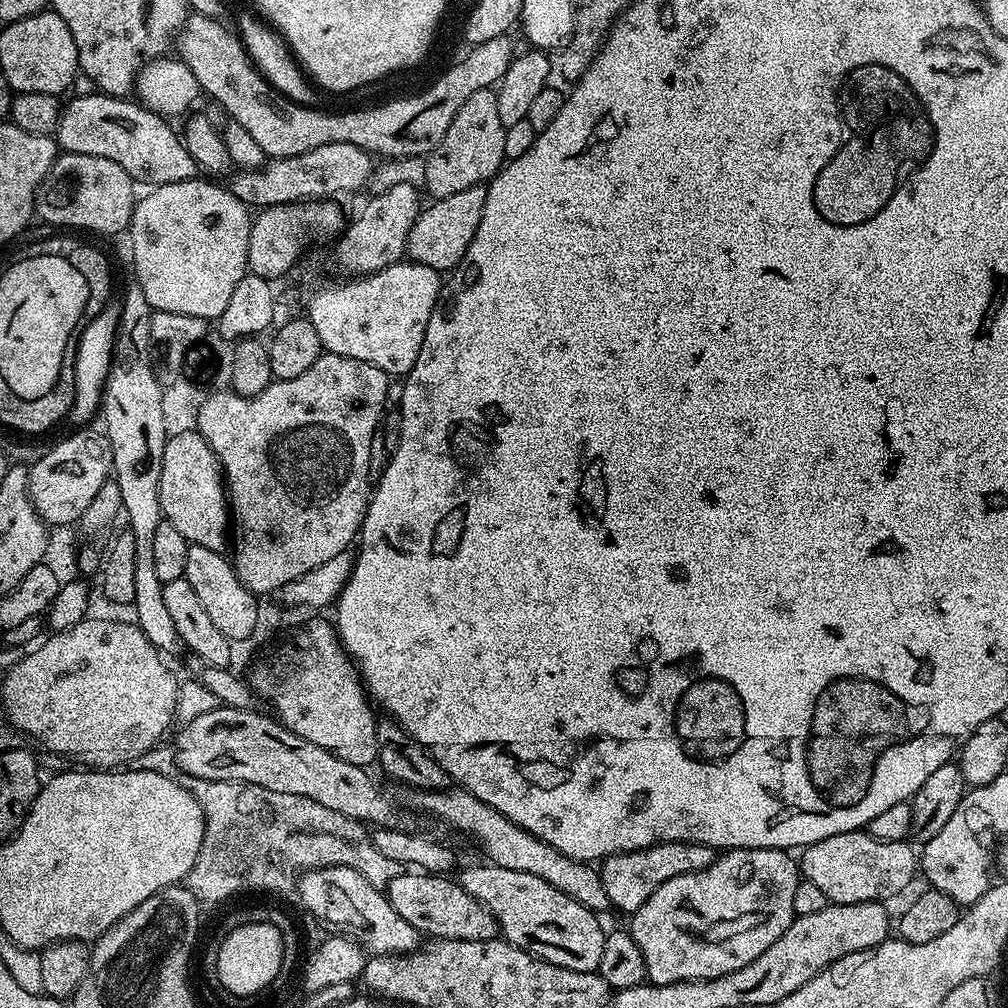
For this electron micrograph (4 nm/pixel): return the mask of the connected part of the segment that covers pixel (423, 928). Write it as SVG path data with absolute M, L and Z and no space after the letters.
M412 870L401 874L388 883L386 895L388 901L428 938L441 940L494 940L498 936L498 927L494 914L466 890L455 879L444 874L421 874Z

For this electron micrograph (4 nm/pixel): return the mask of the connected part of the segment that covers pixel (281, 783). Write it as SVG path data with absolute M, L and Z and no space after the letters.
M217 706L187 721L174 743L177 769L194 778L241 780L244 784L266 786L266 790L278 790L278 794L314 798L314 802L322 802L322 806L338 810L338 814L346 814L365 826L417 831L417 817L411 811L400 812L367 767L346 762L330 754L330 750L306 742L306 738L294 734L279 720L258 711Z

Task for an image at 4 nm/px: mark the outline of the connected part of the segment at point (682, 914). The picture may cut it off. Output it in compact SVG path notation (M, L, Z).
M782 848L724 850L706 870L662 882L630 916L632 937L646 962L647 983L722 978L774 946L796 916L794 890L802 879L797 861L788 856Z

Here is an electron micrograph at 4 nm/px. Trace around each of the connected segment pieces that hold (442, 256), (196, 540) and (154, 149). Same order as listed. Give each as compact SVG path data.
M475 184L458 194L441 196L432 205L421 207L420 217L414 222L408 239L406 253L409 261L430 266L435 272L448 274L462 262L474 234L478 234L478 222L482 222L482 210L486 206L487 187Z
M173 431L169 435L162 454L160 509L164 511L164 520L172 524L189 544L219 552L227 540L229 543L230 505L224 471L220 468L219 458L200 432Z
M92 90L89 96L76 96L69 104L63 105L54 139L61 153L94 154L98 158L110 158L110 162L118 162L118 166L122 166L122 170L126 170L133 181L141 185L148 184L144 186L197 179L198 167L194 158L190 158L190 150L186 150L181 133L177 129L175 132L168 124L171 123L165 117L150 111L135 99L106 96L99 90Z

